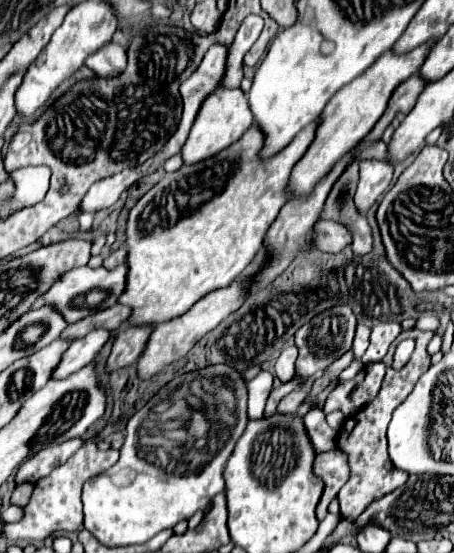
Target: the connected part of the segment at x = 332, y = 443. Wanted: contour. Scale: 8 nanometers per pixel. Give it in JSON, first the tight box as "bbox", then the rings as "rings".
{"bbox":[304,409,338,455],"rings":[[[312,409],[306,417],[304,417],[304,429],[308,433],[308,439],[312,443],[312,449],[316,455],[330,451],[336,447],[336,437],[338,433],[326,423],[326,415],[322,413],[322,409]]]}

